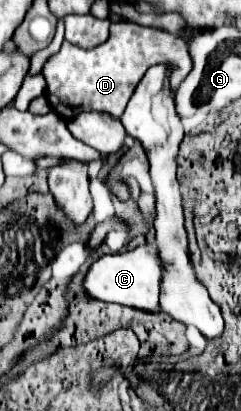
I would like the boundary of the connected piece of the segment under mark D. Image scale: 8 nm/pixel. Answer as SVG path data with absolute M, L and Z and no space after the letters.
M111 22L109 38L91 50L83 50L63 40L61 50L49 56L49 60L43 66L49 104L65 120L71 120L71 116L75 116L77 112L87 110L109 112L121 118L137 82L143 78L149 66L159 62L173 62L177 66L177 72L171 74L171 84L173 88L179 88L183 78L191 70L191 56L185 40L167 34L165 30L133 22Z

